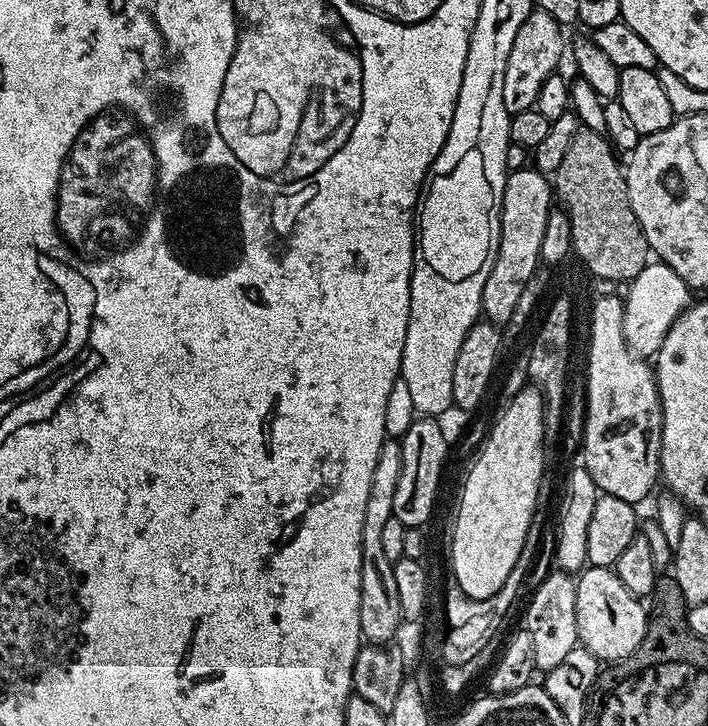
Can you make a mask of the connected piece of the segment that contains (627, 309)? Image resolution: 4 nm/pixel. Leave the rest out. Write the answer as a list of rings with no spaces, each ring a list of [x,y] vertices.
[[[649,262],[640,273],[627,285],[628,296],[623,297],[624,317],[622,330],[633,352],[645,358],[655,357],[659,352],[666,334],[674,322],[684,313],[690,303],[690,289],[669,264]]]

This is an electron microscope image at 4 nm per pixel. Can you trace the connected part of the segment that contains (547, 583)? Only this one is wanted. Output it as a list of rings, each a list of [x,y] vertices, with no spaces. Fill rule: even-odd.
[[[552,570],[541,582],[524,612],[526,630],[534,638],[534,662],[541,673],[548,673],[563,662],[570,650],[578,647],[578,594],[575,579],[569,573]]]

